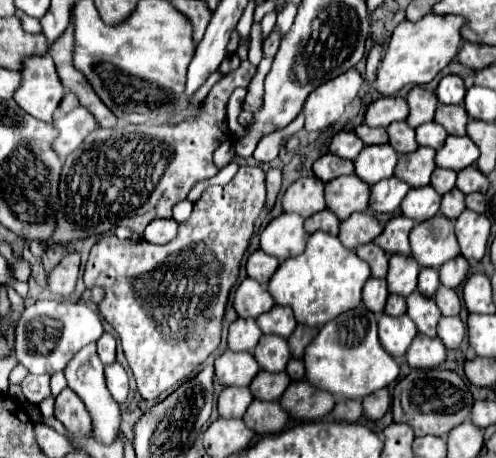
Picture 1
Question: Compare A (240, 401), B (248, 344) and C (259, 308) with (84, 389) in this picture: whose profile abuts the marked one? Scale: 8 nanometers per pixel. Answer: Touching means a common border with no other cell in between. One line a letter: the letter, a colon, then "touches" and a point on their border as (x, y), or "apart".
A: apart
B: apart
C: apart

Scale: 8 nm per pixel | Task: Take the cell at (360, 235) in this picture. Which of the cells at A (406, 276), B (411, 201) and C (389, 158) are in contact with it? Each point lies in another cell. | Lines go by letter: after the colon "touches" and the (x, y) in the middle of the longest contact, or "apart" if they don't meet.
A: apart
B: apart
C: apart

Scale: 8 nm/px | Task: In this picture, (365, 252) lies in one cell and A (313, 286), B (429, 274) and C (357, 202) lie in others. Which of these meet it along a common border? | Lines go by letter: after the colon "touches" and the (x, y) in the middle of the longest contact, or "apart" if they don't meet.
A: touches (364, 260)
B: apart
C: apart

